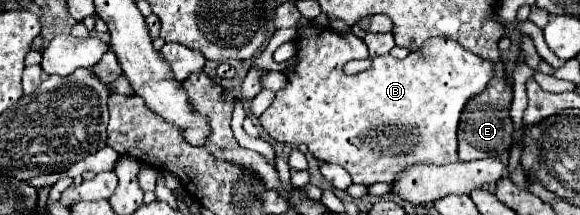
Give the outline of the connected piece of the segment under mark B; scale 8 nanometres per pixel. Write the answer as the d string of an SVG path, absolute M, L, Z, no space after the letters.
M306 26L302 28L298 34L296 34L296 46L298 46L298 62L290 68L286 68L286 76L288 76L288 84L284 90L278 90L276 92L276 98L274 102L264 110L260 124L262 128L278 142L288 142L288 144L306 144L308 150L312 152L312 156L316 160L322 160L322 162L330 162L330 164L338 164L342 168L346 168L352 176L352 180L356 184L364 184L364 186L370 186L370 184L376 184L376 182L392 182L398 178L398 174L414 164L444 164L444 162L456 162L458 160L458 154L456 154L456 130L458 130L458 122L460 122L460 114L464 110L464 104L468 100L472 100L472 96L478 96L486 86L488 82L496 76L496 64L478 56L478 54L472 54L470 50L464 50L464 46L460 46L456 40L452 38L444 38L444 36L436 36L436 38L428 38L422 46L420 52L410 52L404 60L396 60L392 58L390 54L386 56L376 56L372 58L372 64L370 68L366 68L364 72L358 72L358 74L344 74L344 66L350 62L350 60L362 60L362 58L368 58L368 48L366 44L356 38L354 34L346 34L346 36L340 36L336 32L332 32L328 26Z

